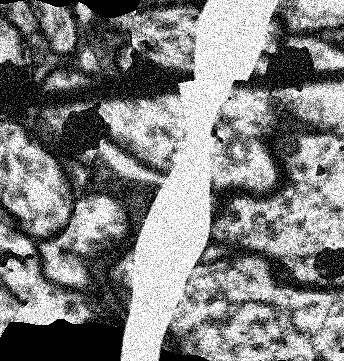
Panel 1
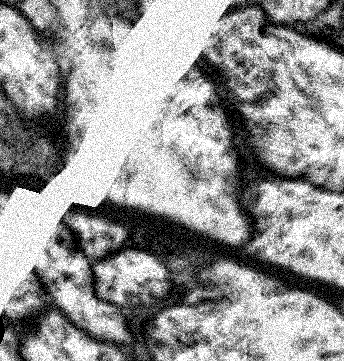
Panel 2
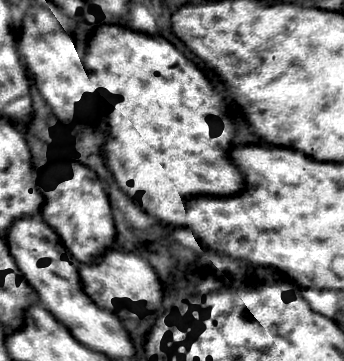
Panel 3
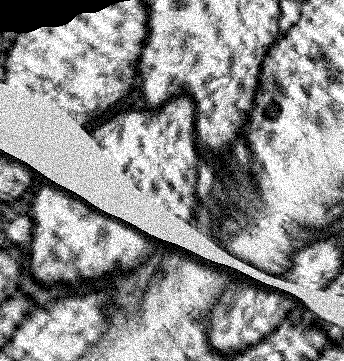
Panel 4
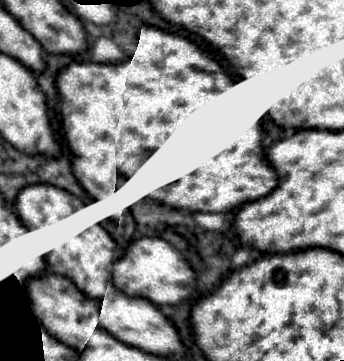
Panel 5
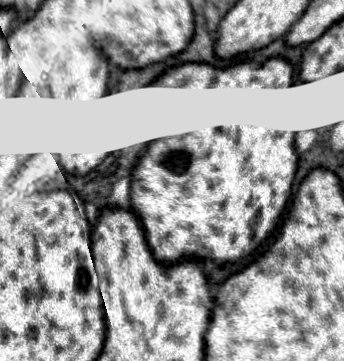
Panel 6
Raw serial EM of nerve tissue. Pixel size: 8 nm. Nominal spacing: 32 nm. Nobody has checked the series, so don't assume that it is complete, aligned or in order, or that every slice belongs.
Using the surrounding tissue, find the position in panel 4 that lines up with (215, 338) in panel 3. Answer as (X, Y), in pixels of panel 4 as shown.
(298, 151)

